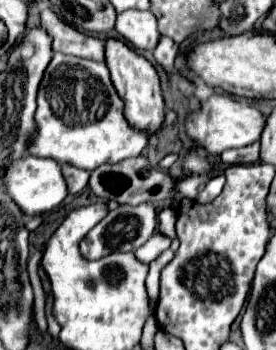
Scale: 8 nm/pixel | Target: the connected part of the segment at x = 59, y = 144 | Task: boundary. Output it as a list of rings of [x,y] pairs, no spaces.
[[[54,54],[40,82],[36,104],[36,132],[28,142],[28,154],[32,156],[52,158],[58,164],[72,164],[92,172],[102,164],[116,164],[140,156],[148,146],[148,136],[128,126],[122,114],[124,102],[102,62]]]

